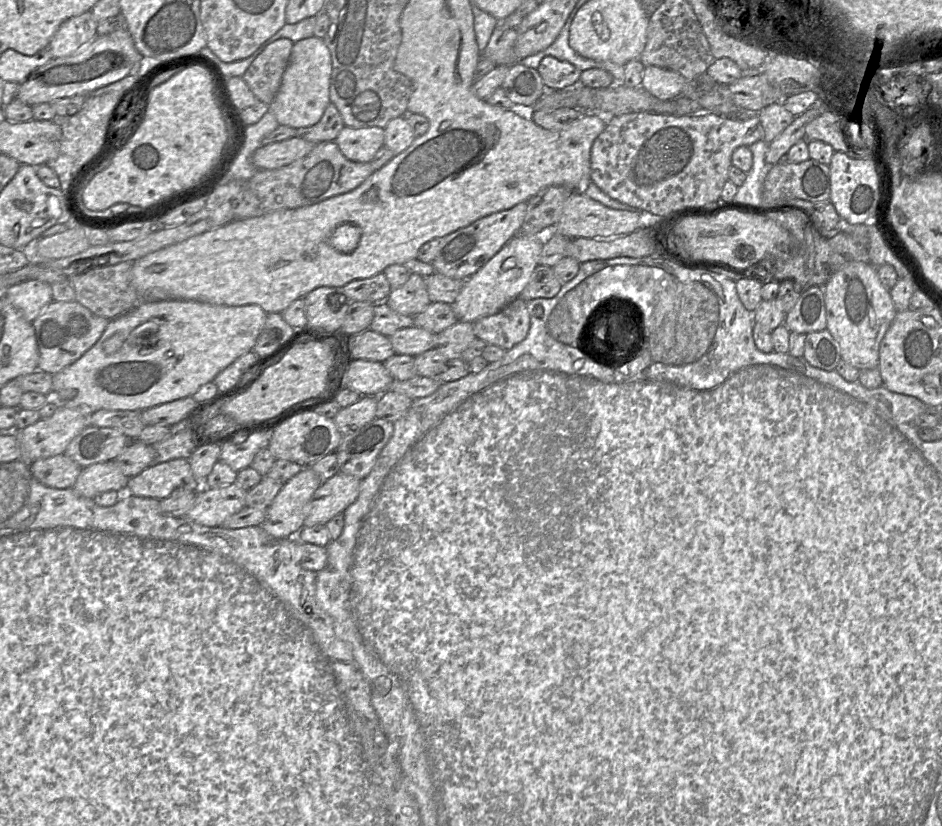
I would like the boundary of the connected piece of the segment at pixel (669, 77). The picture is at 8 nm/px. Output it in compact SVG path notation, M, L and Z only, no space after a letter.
M651 65L644 68L641 87L660 100L671 100L683 93L685 82L681 74Z

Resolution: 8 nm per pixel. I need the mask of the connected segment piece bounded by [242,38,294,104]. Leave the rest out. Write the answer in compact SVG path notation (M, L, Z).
M280 38L270 43L253 60L242 76L257 101L270 104L287 68L294 42Z

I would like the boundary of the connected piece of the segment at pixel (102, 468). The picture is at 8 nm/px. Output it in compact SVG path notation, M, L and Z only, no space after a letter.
M110 460L84 467L72 489L83 497L94 499L103 492L126 491L129 479L118 463Z

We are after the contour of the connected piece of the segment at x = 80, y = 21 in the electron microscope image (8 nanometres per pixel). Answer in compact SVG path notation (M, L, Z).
M91 11L67 19L48 45L53 58L68 57L80 51L97 36L97 26Z

